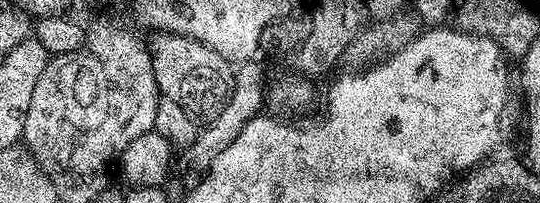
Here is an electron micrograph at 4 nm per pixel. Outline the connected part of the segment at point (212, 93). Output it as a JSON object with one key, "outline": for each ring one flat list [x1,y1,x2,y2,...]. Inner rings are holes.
{"outline":[[154,32,147,41,147,50,155,83,161,97,179,103,194,119,210,119,227,103,232,90,234,66,223,55,211,51,191,37,178,37,171,33]]}

